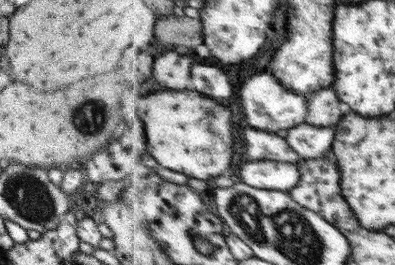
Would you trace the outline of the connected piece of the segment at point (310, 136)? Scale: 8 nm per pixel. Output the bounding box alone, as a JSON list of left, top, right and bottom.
[286,124,335,159]

